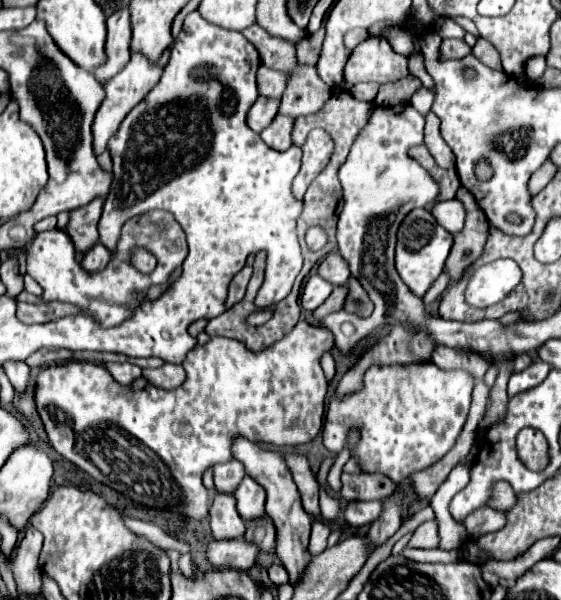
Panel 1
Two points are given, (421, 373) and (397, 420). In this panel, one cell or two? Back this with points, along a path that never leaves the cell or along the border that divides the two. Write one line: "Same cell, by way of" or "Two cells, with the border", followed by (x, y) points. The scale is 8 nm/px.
Same cell, by way of (419, 398), (403, 421)

